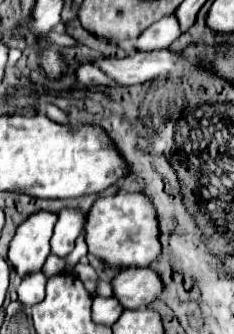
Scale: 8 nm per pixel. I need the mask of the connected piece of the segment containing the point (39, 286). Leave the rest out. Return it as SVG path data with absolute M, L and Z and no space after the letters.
M43 270L39 272L33 272L33 274L27 274L19 288L17 288L17 294L19 294L19 302L25 306L25 308L31 308L33 304L41 302L41 298L45 298L45 274Z

